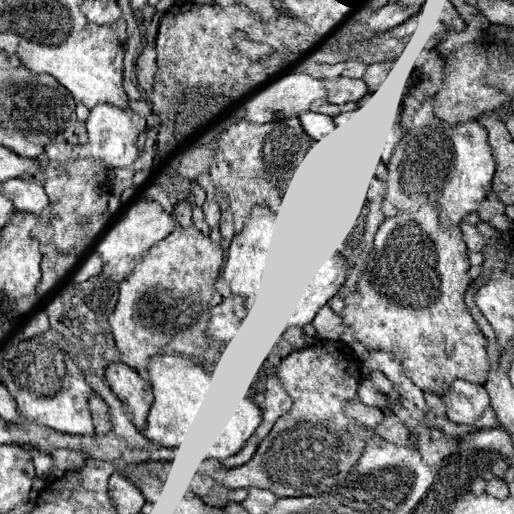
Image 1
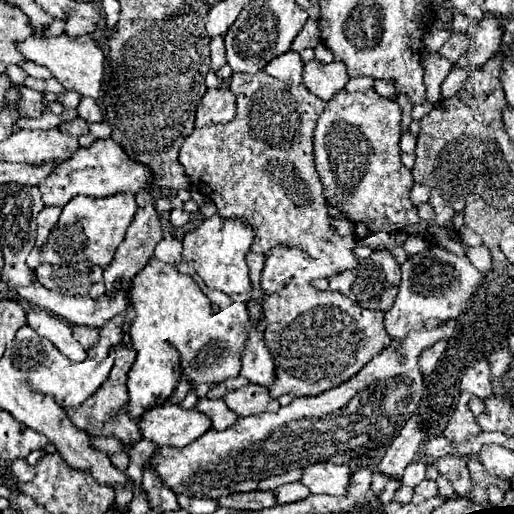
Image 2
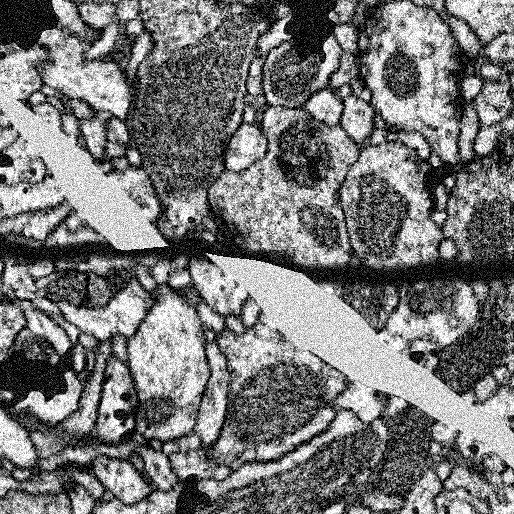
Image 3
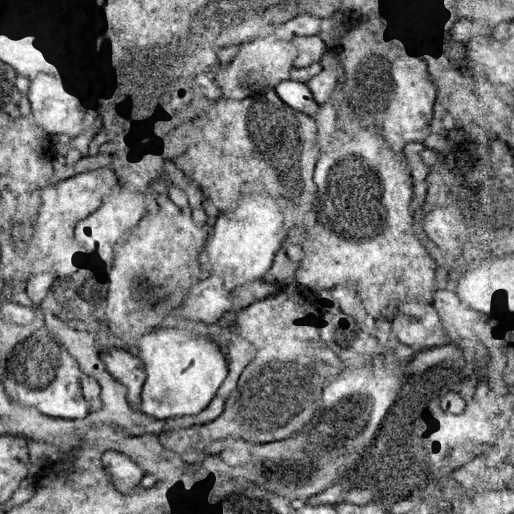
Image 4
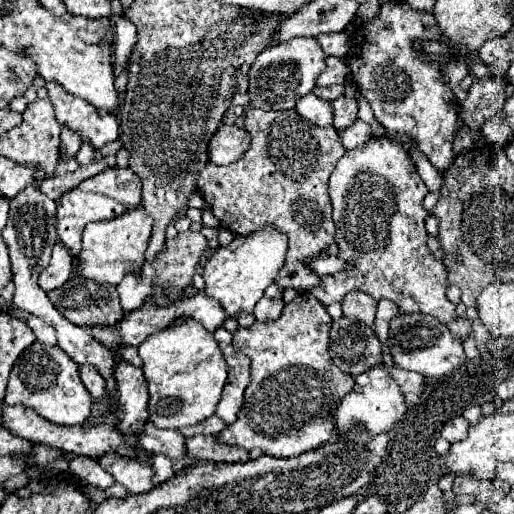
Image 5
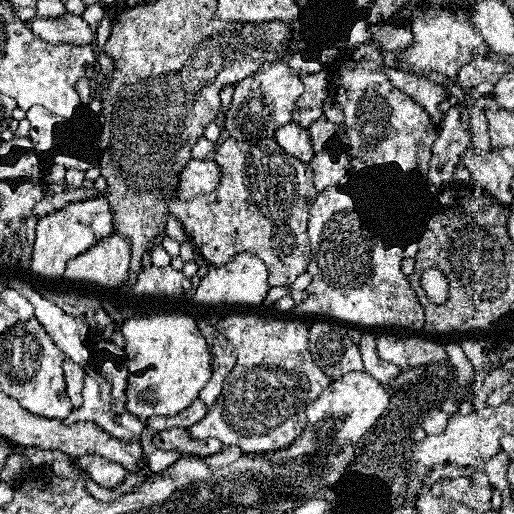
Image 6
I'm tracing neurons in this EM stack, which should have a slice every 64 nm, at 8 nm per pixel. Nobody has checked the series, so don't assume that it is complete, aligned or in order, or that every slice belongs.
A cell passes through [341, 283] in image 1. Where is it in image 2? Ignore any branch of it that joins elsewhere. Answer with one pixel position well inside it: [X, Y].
[216, 250]

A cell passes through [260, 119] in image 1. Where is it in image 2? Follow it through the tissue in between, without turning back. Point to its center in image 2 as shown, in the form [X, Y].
[267, 29]

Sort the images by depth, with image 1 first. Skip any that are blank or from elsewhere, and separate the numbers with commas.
1, 4, 6, 5, 3, 2

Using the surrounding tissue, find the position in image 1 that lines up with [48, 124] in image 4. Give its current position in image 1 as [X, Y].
[106, 157]

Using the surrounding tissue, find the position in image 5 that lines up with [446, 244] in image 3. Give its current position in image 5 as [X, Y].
[435, 227]

